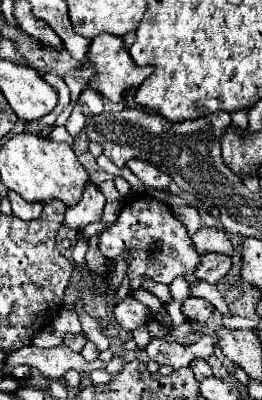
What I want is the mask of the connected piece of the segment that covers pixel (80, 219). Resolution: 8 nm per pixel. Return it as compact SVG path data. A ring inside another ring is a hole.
M88 183L82 199L78 205L66 209L66 215L64 215L64 225L68 229L82 229L86 227L88 223L94 223L94 221L100 221L102 219L102 209L104 209L104 195L100 193L100 189L92 183Z

